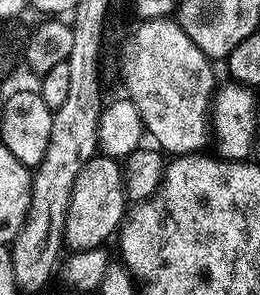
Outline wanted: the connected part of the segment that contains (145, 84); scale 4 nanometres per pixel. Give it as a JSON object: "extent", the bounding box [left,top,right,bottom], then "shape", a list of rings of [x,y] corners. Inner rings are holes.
{"extent":[120,18,214,156],"shape":[[[175,18],[145,19],[137,24],[132,36],[125,41],[120,57],[124,87],[128,90],[125,91],[127,98],[137,107],[143,130],[156,138],[157,148],[165,152],[172,151],[173,156],[199,152],[203,148],[200,146],[203,145],[204,138],[207,140],[210,135],[210,98],[214,93],[213,64],[208,56],[202,53],[202,49],[198,49],[198,45],[194,45],[194,41],[186,37]]]}

